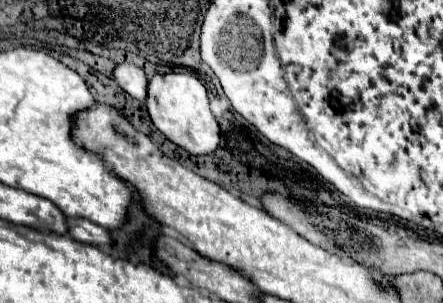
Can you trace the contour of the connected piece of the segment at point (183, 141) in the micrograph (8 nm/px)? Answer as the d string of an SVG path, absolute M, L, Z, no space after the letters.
M166 73L150 77L146 109L154 127L188 153L206 155L216 151L220 143L220 127L208 107L206 87L194 73Z

